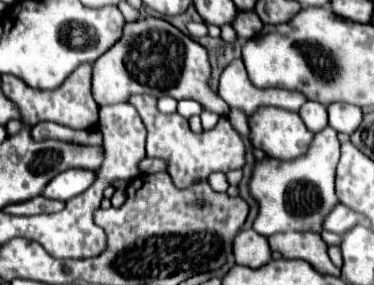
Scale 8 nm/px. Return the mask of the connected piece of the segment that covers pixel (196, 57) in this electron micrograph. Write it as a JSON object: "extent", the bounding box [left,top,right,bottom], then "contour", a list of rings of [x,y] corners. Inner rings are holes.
{"extent":[93,16,229,116],"contour":[[[147,16],[123,26],[123,36],[93,62],[93,98],[99,106],[127,102],[135,94],[171,96],[175,100],[197,100],[203,110],[219,116],[229,114],[225,100],[211,88],[211,64],[207,50],[177,30],[173,24]],[[143,42],[143,64],[141,64]]]}

